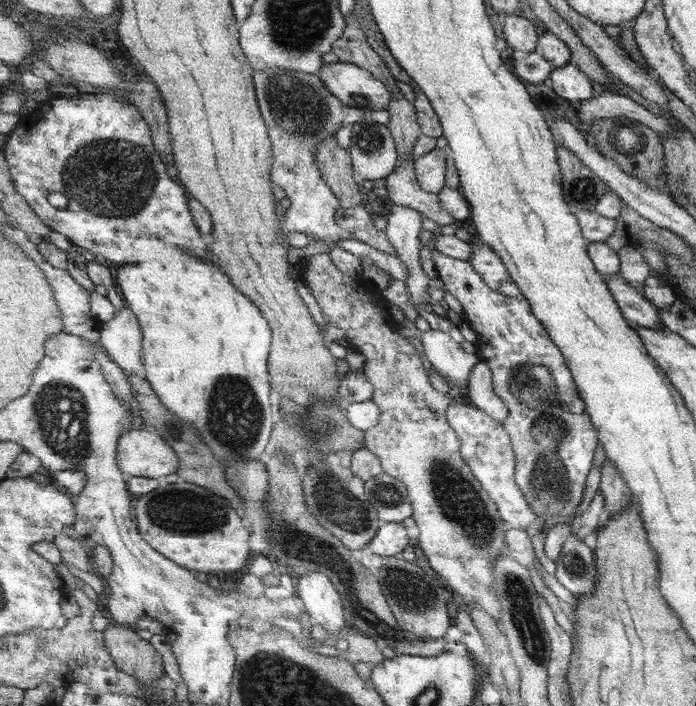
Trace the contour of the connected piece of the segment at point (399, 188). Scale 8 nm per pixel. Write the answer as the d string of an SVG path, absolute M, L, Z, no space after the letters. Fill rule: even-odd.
M416 158L404 160L386 179L388 198L395 205L408 206L438 226L458 224L439 200L439 194L423 190L416 178Z

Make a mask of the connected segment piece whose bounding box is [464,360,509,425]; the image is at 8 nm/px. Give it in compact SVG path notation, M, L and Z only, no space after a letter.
M482 360L473 368L473 370L471 370L469 386L467 386L467 389L464 392L470 398L470 404L485 411L489 416L495 418L497 422L500 422L501 425L509 418L509 405L507 405L503 398L494 391L493 371L491 371L489 363L485 363L485 361Z

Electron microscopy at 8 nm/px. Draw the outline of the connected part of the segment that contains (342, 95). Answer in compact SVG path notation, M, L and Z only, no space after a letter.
M330 57L318 74L323 78L325 86L347 106L370 112L388 110L393 101L394 95L387 83L375 78L371 70L355 63Z

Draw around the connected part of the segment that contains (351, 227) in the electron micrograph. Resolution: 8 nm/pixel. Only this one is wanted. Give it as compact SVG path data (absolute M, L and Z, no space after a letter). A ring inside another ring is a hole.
M355 205L353 207L343 207L338 211L338 226L347 230L357 240L362 240L367 244L391 255L396 254L395 246L383 230L375 226L375 214L367 205Z

